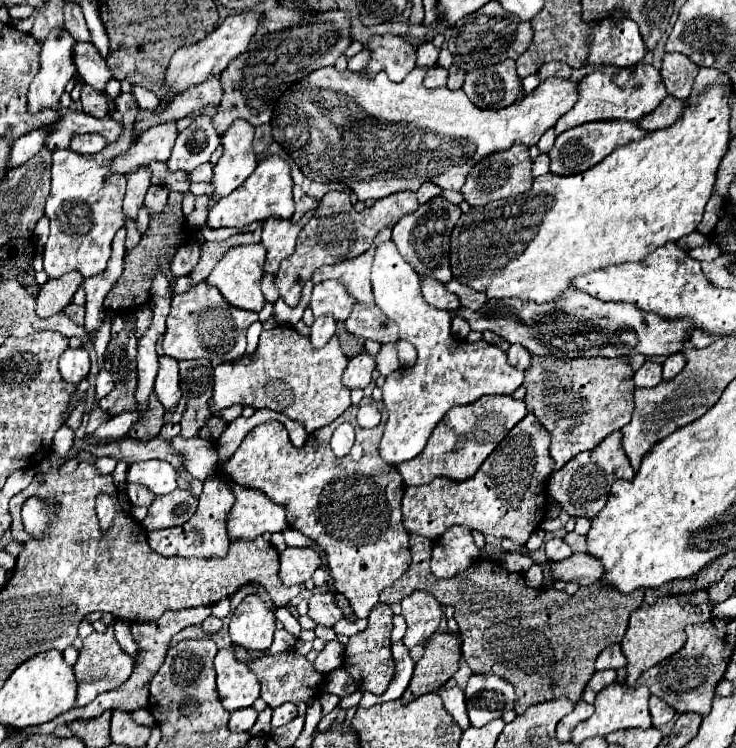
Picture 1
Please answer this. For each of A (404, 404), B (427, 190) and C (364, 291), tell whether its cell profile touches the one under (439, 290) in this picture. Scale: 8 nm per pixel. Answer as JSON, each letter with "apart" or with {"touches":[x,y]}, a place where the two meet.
{"A":{"touches":[429,303]},"B":"apart","C":"apart"}

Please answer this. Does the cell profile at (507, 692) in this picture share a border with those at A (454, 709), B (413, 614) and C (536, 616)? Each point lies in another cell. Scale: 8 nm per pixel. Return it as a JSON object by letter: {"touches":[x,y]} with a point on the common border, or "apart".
{"A":{"touches":[466,708]},"B":"apart","C":{"touches":[502,679]}}

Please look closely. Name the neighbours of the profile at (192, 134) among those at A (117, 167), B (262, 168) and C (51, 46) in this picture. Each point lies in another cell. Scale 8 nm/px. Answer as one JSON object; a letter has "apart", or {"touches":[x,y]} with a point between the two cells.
{"A":{"touches":[172,148]},"B":"apart","C":"apart"}

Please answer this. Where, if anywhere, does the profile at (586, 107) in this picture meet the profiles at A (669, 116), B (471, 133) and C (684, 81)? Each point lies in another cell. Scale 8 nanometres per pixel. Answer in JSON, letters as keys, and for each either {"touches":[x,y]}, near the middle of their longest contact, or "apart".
{"A":{"touches":[653,111]},"B":{"touches":[570,108]},"C":{"touches":[663,81]}}

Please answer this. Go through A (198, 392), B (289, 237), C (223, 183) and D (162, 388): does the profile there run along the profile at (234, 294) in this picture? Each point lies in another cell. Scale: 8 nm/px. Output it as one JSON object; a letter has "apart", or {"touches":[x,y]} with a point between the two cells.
{"A":"apart","B":{"touches":[265,256]},"C":"apart","D":"apart"}

